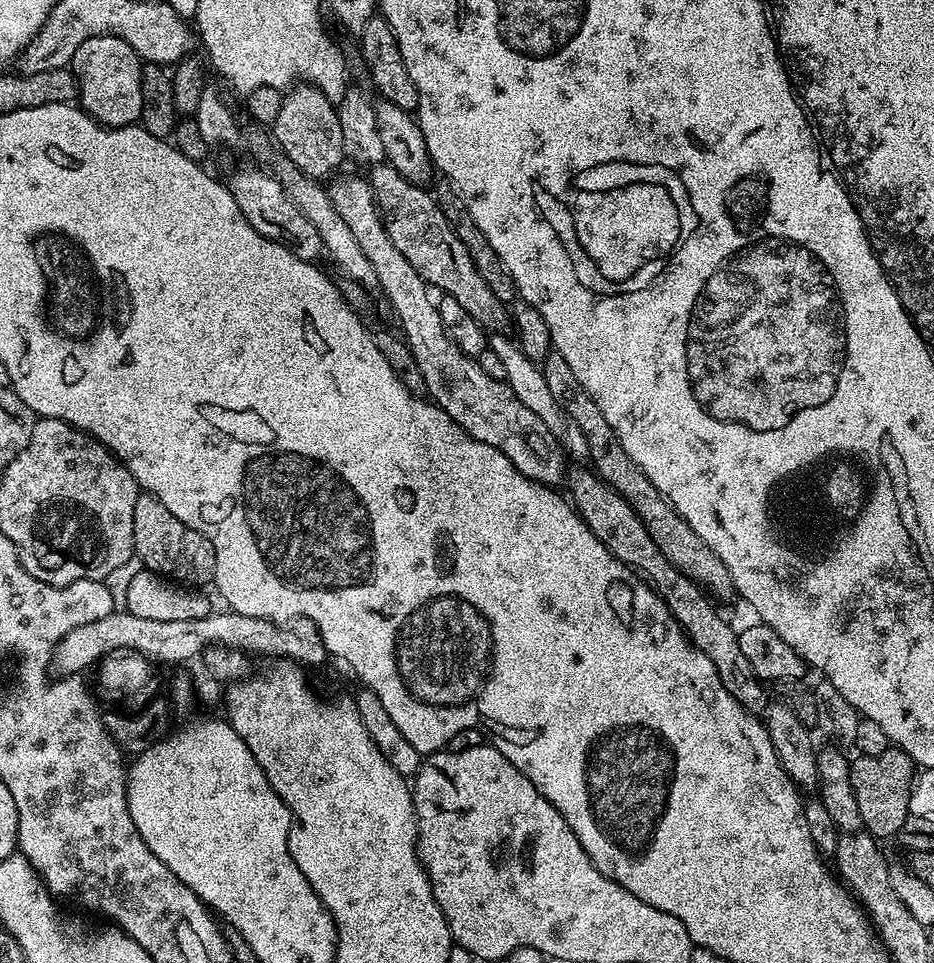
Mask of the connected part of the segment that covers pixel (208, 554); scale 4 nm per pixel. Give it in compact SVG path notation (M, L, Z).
M141 494L134 502L134 556L145 569L185 586L211 585L214 580L214 546L199 528L186 526L162 506L157 496Z

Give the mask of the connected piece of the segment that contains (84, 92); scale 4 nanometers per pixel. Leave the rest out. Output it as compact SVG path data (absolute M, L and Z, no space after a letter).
M86 38L86 42L74 50L70 67L76 75L79 107L99 124L104 124L107 128L124 128L127 124L139 121L142 114L142 61L129 44L122 42L122 38Z

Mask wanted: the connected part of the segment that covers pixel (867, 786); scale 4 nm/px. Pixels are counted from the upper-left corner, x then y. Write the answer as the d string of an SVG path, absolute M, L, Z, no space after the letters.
M889 746L880 756L857 755L855 759L851 761L850 782L854 786L854 798L858 802L858 810L864 823L863 831L877 838L895 837L902 822L910 814L908 803L914 779L911 758L899 748Z

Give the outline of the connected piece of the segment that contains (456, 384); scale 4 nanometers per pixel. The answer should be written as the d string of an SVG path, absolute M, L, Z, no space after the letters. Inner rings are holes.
M333 175L327 185L330 202L346 222L347 228L353 232L354 239L362 254L366 254L370 266L374 266L379 291L384 291L384 296L400 323L402 339L413 352L432 403L450 414L450 418L458 422L458 426L462 426L466 434L470 434L478 442L486 442L486 446L502 450L502 454L506 454L506 458L510 458L512 465L526 478L545 486L556 486L559 480L561 483L566 476L566 467L556 457L557 441L548 432L542 419L533 411L526 410L522 402L518 402L514 390L510 390L503 379L484 372L473 357L462 354L462 350L454 346L440 317L437 301L428 297L429 285L425 284L418 270L414 270L414 266L406 262L406 257L400 253L398 246L390 242L367 179L340 175Z

